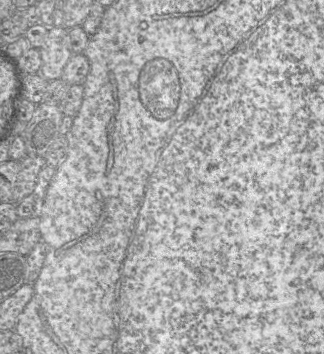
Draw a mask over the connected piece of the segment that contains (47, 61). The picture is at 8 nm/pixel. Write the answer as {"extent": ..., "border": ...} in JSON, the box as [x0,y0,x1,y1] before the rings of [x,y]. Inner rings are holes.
{"extent":[39,27,73,82],"border":[[[49,27],[46,39],[39,50],[42,58],[42,77],[49,82],[61,79],[64,68],[73,55],[69,30],[65,27]]]}

